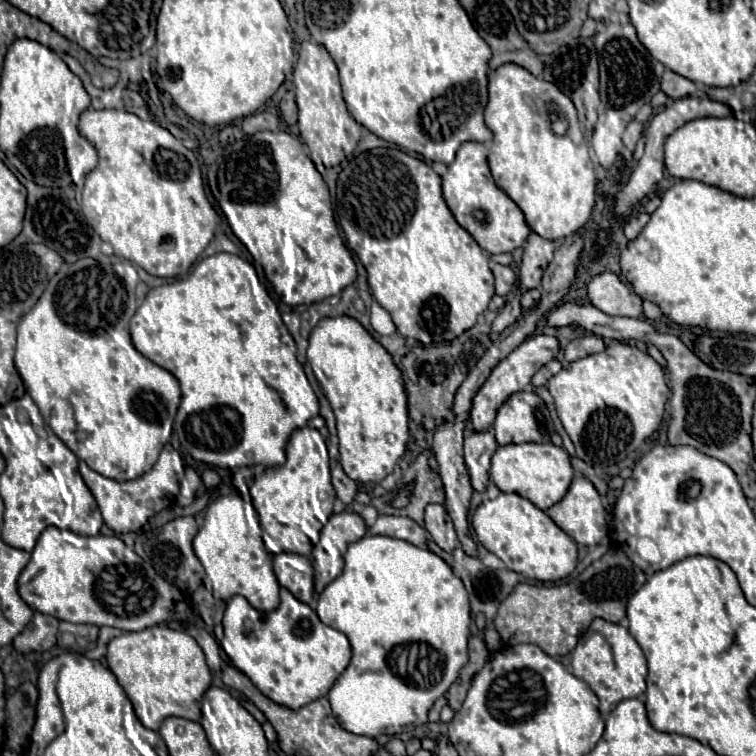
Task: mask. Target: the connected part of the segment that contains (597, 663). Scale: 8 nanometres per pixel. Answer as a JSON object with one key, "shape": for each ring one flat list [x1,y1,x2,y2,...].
{"shape":[[594,619,586,633,578,639,578,645,572,653,572,673,598,695,598,709,602,717,606,717,606,713,612,711,620,701,638,697,646,691,648,667,640,645,628,633,628,629,604,619]]}

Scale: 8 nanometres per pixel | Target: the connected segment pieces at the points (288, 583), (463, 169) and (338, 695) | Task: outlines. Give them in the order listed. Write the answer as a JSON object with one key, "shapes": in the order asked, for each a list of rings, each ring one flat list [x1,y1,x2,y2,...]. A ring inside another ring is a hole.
{"shapes":[[[296,553,274,555,274,573,282,587,286,587,298,601,310,603,314,597,314,571,306,557]],[[464,143,456,151,456,159,448,165,448,171,442,175,444,201,450,207,456,221,476,239,476,243,488,253,510,253,522,245,530,235,530,229,524,221,518,205,496,187,492,173,486,163,486,147,482,143]],[[368,535,368,537,362,537,360,541,348,545,348,551,344,555,346,559,346,565,344,565,344,571,340,577,336,577,318,597,318,605,316,605,316,613,320,617,320,621,336,631,342,631,350,645,352,645,352,661,350,665,346,667,346,671,336,679,334,687,330,689,328,693,328,699,330,699,330,705,332,705,332,713,336,717,336,721,350,733,356,733,356,735,366,735,366,737,378,737,378,735,398,735,398,733,410,733,412,729,424,725,428,721,428,711,430,707,436,703,436,699,444,697,446,691,450,689,450,685,458,679,458,671,466,665,468,661,468,635,470,635,470,605,468,605,468,593,462,585,462,581,458,577,454,577,452,569,438,557,434,555,432,551,428,549,420,549,420,547,414,547,410,545,408,541,400,541,400,539,392,539,392,537,382,537,382,535],[396,647,418,647,418,659,422,661,422,671,430,673,430,683,422,683,416,685,412,679,408,677,400,677,396,673,396,667,398,667,398,657,396,657]]]}

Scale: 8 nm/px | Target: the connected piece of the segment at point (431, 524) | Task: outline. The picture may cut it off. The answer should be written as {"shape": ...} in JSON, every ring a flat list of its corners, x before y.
{"shape":[[428,505,426,507,426,517,424,517,426,529,432,535,432,539,436,541,436,545,440,549,444,549,446,553,452,553,454,547,458,545,452,521,444,509,444,505]]}

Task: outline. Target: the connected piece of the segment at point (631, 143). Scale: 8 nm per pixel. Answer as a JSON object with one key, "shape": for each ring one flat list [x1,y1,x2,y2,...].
{"shape":[[634,119,634,121,632,121,632,123,626,127,622,141,624,141,624,145,626,145,630,151,634,151,636,141,640,139,642,131,644,131,644,123,642,123,642,121,638,121,638,119]]}

